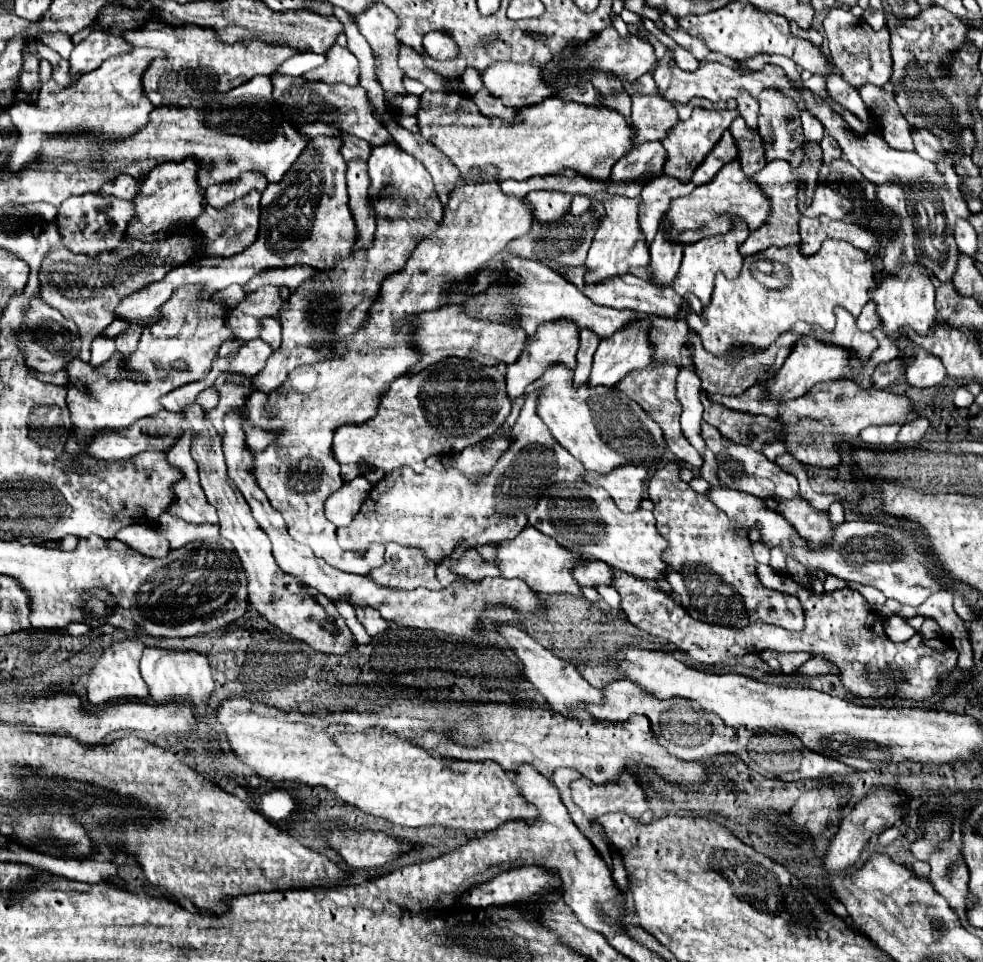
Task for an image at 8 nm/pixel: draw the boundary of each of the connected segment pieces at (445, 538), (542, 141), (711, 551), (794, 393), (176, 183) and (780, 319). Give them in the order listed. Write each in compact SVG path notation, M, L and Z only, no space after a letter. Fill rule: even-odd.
M534 389L532 393L528 393L526 403L522 405L520 417L510 429L510 447L496 461L494 469L486 475L476 477L476 481L470 481L466 475L462 475L454 467L444 469L442 465L424 469L424 473L416 473L410 467L400 467L384 475L372 487L370 497L362 503L352 523L344 529L338 529L338 541L344 543L344 549L364 551L366 543L372 543L372 541L378 541L378 543L396 541L400 545L422 547L428 553L428 557L438 557L440 561L448 557L462 539L466 539L472 547L476 547L488 541L506 541L518 535L520 529L528 525L528 515L536 509L538 499L550 485L560 481L582 483L586 475L586 469L578 461L574 461L574 457L570 457L570 453L566 453L566 449L562 449L562 445L558 445L554 437L550 437L550 431L546 429L546 425L536 413L538 397L540 397L540 389Z
M424 91L420 97L420 109L416 113L420 135L430 141L434 147L438 147L452 165L460 171L460 177L466 179L466 175L472 169L480 171L482 181L504 181L504 179L516 179L524 181L534 175L558 175L566 169L572 169L574 173L608 183L612 165L630 149L630 137L632 127L626 125L624 117L620 117L616 111L610 111L608 107L590 107L576 101L562 101L558 97L548 97L542 103L530 105L520 109L520 121L510 123L498 117L484 117L476 105L466 99L462 93L456 91Z
M668 463L662 469L654 473L654 477L648 483L648 497L654 501L654 517L658 531L666 541L670 543L670 549L666 549L666 563L670 565L666 577L672 585L672 591L678 595L682 607L700 621L722 625L722 627L734 627L742 629L744 625L762 619L772 625L786 627L790 631L801 631L804 629L805 615L800 601L795 596L786 593L775 593L764 589L756 575L756 559L752 553L752 543L748 539L746 531L736 529L736 523L722 513L720 507L716 507L706 493L696 493L690 483L680 479L680 463Z
M800 337L794 347L792 347L791 354L787 357L782 367L779 369L780 376L776 377L776 381L768 381L766 383L756 383L752 387L746 389L746 393L742 393L742 397L724 397L724 395L710 395L710 401L712 403L720 403L728 409L734 409L734 411L742 411L742 413L750 413L750 415L766 415L770 419L776 419L778 417L778 407L790 399L796 399L796 397L802 397L810 387L814 387L816 383L820 381L832 381L832 379L852 379L852 381L858 381L862 387L872 387L872 381L870 381L870 375L874 371L874 367L880 363L880 361L888 361L892 357L896 357L898 349L886 339L886 337L878 337L880 339L880 349L874 353L870 365L866 367L864 373L854 373L854 369L850 369L848 365L848 357L852 355L848 349L842 349L838 345L826 345L826 343L820 343L816 341L814 337Z
M186 157L180 163L164 163L154 167L148 175L140 179L138 185L138 197L136 197L136 215L132 217L130 225L126 227L124 237L120 239L124 245L132 241L142 241L142 243L152 243L160 241L170 233L172 225L178 223L188 223L194 221L202 213L202 191L196 183L196 171L200 169L200 163L194 161L194 157Z
M824 241L822 249L812 257L800 255L794 247L794 257L788 261L790 283L786 287L766 287L752 269L744 269L734 281L728 281L718 273L712 301L704 307L702 317L690 315L686 321L702 339L702 345L718 357L730 357L736 351L762 353L798 321L814 323L832 331L836 321L834 307L844 307L848 313L858 317L862 307L868 303L868 283L864 281L862 261L868 261L868 257L856 255L854 259L852 245L846 241Z

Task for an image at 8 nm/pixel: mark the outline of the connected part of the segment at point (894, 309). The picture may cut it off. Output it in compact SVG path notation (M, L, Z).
M904 267L898 275L888 275L882 285L872 291L870 299L876 303L876 315L880 319L880 329L884 335L894 335L898 349L902 351L902 367L906 369L910 363L914 363L914 351L912 341L906 335L904 329L914 329L916 333L924 335L924 331L930 329L930 323L936 319L936 307L934 307L934 285L930 281L930 273L924 267Z

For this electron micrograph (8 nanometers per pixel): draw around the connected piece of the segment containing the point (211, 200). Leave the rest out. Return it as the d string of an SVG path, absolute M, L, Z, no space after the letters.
M247 171L240 176L240 179L232 181L232 183L210 185L206 189L206 199L208 199L208 205L212 205L214 209L226 209L236 199L244 197L252 189L263 191L265 188L266 181L262 181L262 177L258 177L257 171Z

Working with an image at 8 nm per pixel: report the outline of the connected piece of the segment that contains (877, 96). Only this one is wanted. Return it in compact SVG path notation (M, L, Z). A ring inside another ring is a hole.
M876 85L860 87L860 95L866 101L866 107L874 113L874 117L878 117L878 123L882 125L882 133L886 133L884 141L894 149L914 151L910 125L900 113L894 95L888 89Z

